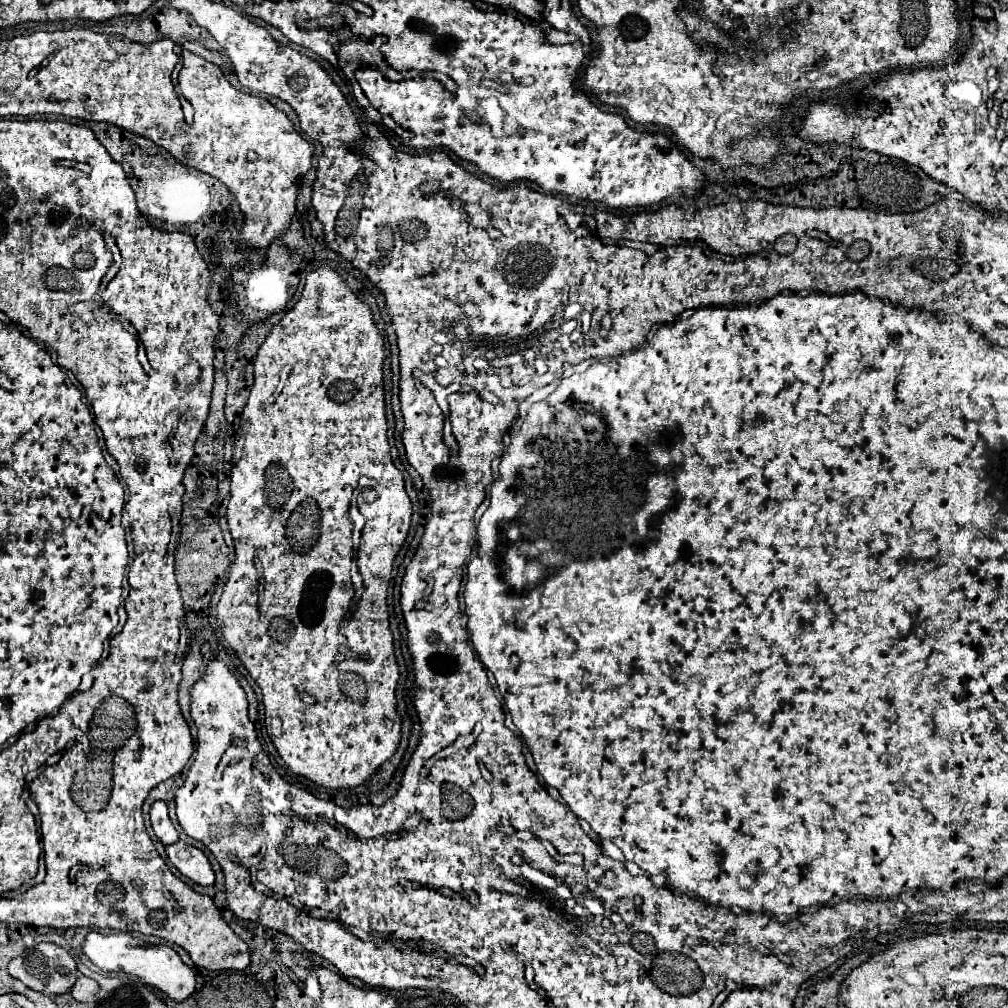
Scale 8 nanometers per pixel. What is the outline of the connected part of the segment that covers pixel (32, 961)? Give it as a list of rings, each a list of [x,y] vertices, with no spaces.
[[[42,942],[32,950],[24,950],[8,964],[8,972],[28,988],[48,996],[68,992],[78,978],[74,958],[52,942]]]

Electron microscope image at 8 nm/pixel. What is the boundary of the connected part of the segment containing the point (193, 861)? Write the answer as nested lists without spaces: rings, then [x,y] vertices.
[[[176,842],[166,846],[166,854],[170,862],[180,870],[182,876],[190,878],[196,884],[210,886],[214,884],[214,872],[206,858],[206,854],[194,846],[186,846],[184,842]]]

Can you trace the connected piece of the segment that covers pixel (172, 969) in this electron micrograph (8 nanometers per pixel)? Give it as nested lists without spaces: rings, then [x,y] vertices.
[[[88,932],[82,944],[82,952],[104,972],[126,972],[126,974],[138,976],[140,980],[168,994],[176,1002],[186,1000],[196,988],[196,978],[192,968],[180,960],[180,956],[172,946],[166,946],[166,944],[140,946],[140,942],[136,942],[136,938],[130,936],[128,932],[116,932],[110,936],[100,932]]]

